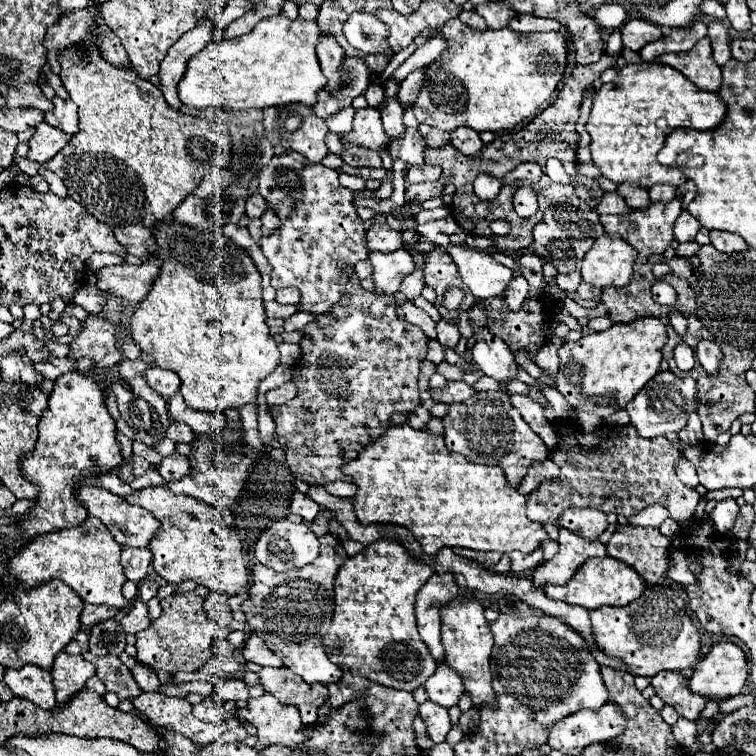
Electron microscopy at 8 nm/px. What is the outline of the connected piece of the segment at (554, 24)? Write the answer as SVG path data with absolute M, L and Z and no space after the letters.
M518 15L516 19L512 19L510 27L514 31L522 31L522 33L530 33L530 31L562 31L564 29L558 21L542 19L542 17L534 17L534 15Z

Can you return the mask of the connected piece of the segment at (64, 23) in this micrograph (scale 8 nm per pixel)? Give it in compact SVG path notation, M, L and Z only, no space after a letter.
M90 5L86 9L74 11L72 15L60 19L58 23L54 23L54 27L50 27L46 31L46 39L44 39L44 47L46 47L46 57L50 63L50 69L58 75L60 67L58 67L58 53L64 51L66 47L80 43L82 39L90 37L86 31L94 29L94 15L98 13L98 5Z

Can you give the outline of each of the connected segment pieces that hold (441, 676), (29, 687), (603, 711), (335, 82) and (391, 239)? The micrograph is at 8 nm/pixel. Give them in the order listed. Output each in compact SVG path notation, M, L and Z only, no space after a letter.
M438 665L436 673L424 683L424 689L428 693L428 699L432 703L438 703L440 707L454 707L464 693L462 679L458 677L456 671L450 671L448 665Z
M24 665L22 669L6 669L4 683L10 687L14 697L28 699L42 709L52 709L56 705L50 673L40 667Z
M608 701L598 711L582 709L582 711L576 711L572 715L564 717L562 721L558 721L552 727L552 731L550 731L548 745L552 749L558 749L558 751L584 751L592 743L604 743L604 741L610 741L610 739L618 737L624 731L624 727L626 727L624 713L618 709L618 705L614 705L614 703Z
M320 35L316 43L316 53L320 59L322 73L330 79L326 85L326 91L336 91L340 85L340 69L342 69L342 59L344 59L344 49L338 45L338 41L332 35Z
M386 223L372 225L366 231L366 249L370 251L382 251L382 253L392 253L398 247L402 247L402 235L394 229L390 229Z

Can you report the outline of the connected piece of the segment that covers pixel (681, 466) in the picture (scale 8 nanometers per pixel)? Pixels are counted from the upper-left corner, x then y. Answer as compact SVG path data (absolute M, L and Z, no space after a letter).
M682 459L682 461L678 463L676 473L678 473L678 477L680 477L680 481L682 481L684 485L688 485L688 487L692 487L692 489L698 485L698 475L696 475L696 471L694 471L694 465L690 465L688 459Z

